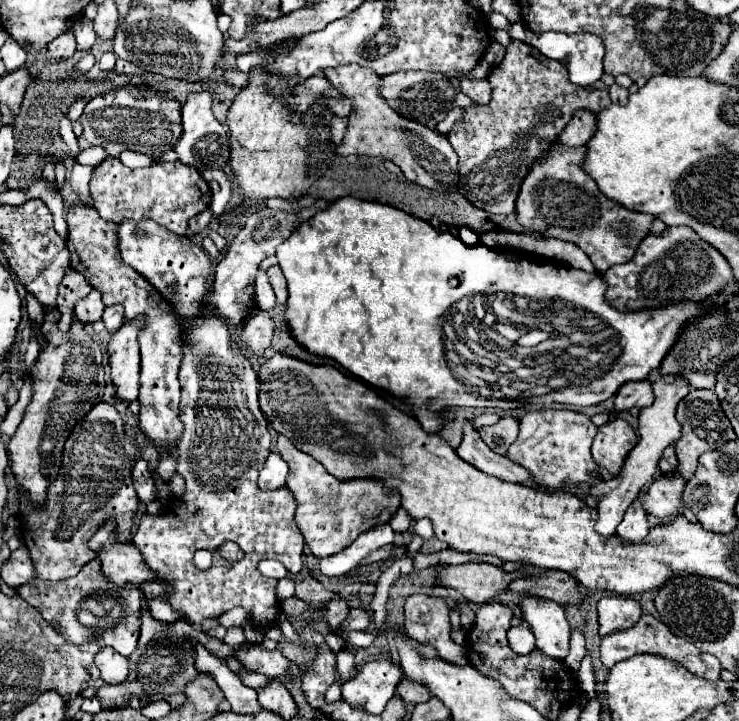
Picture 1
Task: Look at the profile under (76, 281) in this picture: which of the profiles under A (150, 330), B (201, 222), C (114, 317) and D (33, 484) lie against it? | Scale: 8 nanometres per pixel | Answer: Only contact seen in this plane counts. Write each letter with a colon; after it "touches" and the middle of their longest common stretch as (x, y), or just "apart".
A: touches (83, 275)
B: apart
C: apart
D: touches (70, 323)

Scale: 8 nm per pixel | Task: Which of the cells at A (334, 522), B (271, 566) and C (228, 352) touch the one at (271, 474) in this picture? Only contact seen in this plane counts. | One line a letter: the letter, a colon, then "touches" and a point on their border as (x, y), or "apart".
A: touches (288, 468)
B: apart
C: touches (258, 475)

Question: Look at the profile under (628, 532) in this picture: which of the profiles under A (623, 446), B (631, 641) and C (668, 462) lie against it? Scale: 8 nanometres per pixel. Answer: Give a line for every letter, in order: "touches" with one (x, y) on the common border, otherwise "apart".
A: apart
B: apart
C: apart

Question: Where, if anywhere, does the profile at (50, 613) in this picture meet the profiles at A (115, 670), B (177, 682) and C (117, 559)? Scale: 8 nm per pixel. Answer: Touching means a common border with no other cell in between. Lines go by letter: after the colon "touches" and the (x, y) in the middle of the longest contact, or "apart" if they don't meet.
A: touches (115, 650)
B: touches (138, 634)
C: touches (121, 587)

